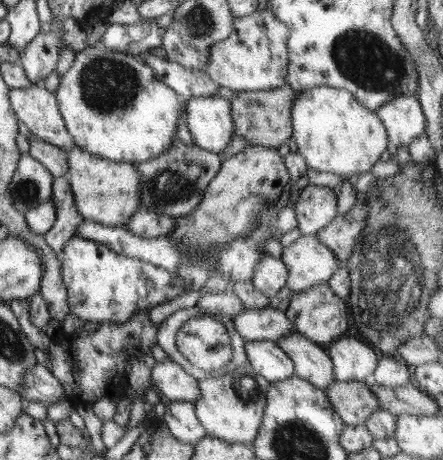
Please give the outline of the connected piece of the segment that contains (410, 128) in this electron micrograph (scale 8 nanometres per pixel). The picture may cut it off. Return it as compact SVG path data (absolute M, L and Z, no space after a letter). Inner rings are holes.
M401 95L382 105L376 113L394 144L408 146L425 132L426 116L417 96Z

